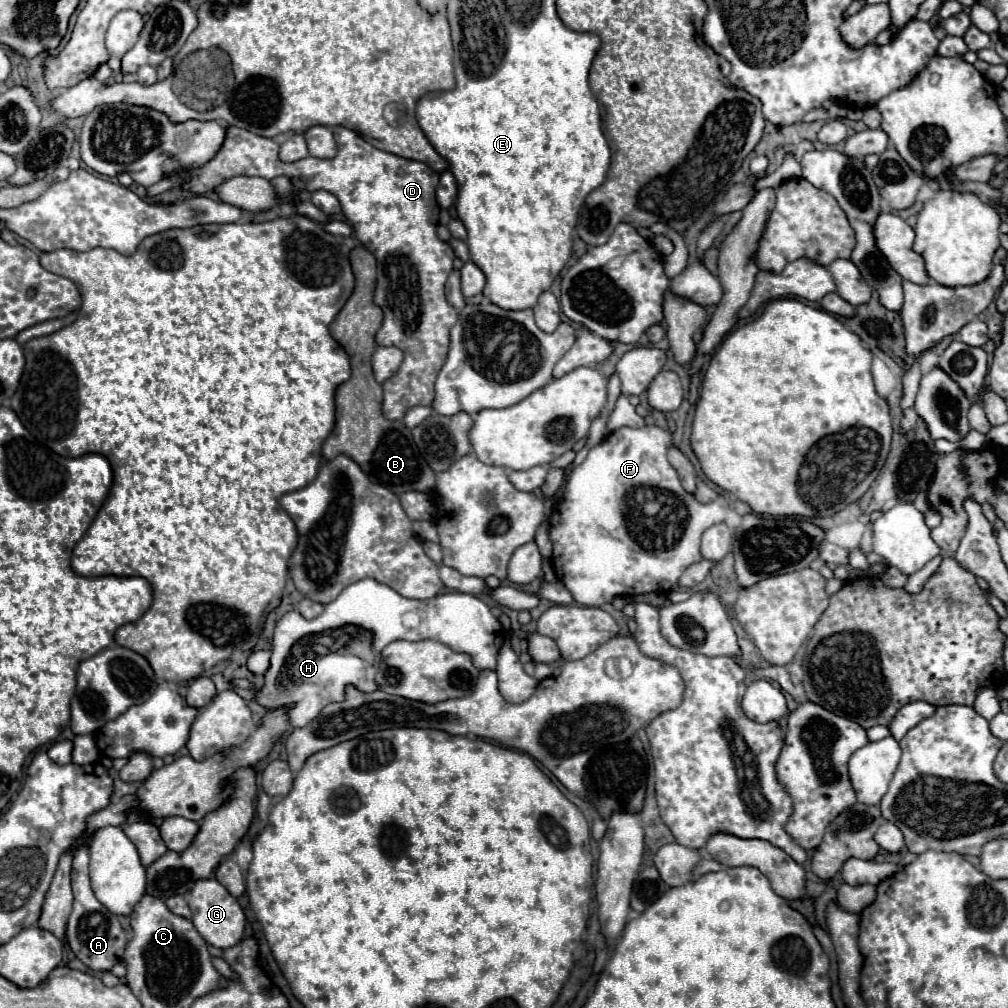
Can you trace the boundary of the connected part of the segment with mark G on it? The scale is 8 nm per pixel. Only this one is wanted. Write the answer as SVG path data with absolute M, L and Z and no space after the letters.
M215 878L197 880L187 894L187 902L193 912L193 924L197 932L207 940L207 944L225 950L241 942L243 930L245 930L245 914L239 902Z

